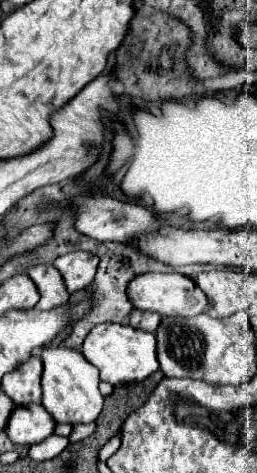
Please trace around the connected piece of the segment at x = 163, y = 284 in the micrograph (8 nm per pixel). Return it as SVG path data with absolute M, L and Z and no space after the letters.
M171 272L171 274L141 274L129 282L127 288L129 300L137 310L157 312L161 316L181 316L181 318L193 318L197 314L203 314L207 310L207 296L205 292L187 276Z

